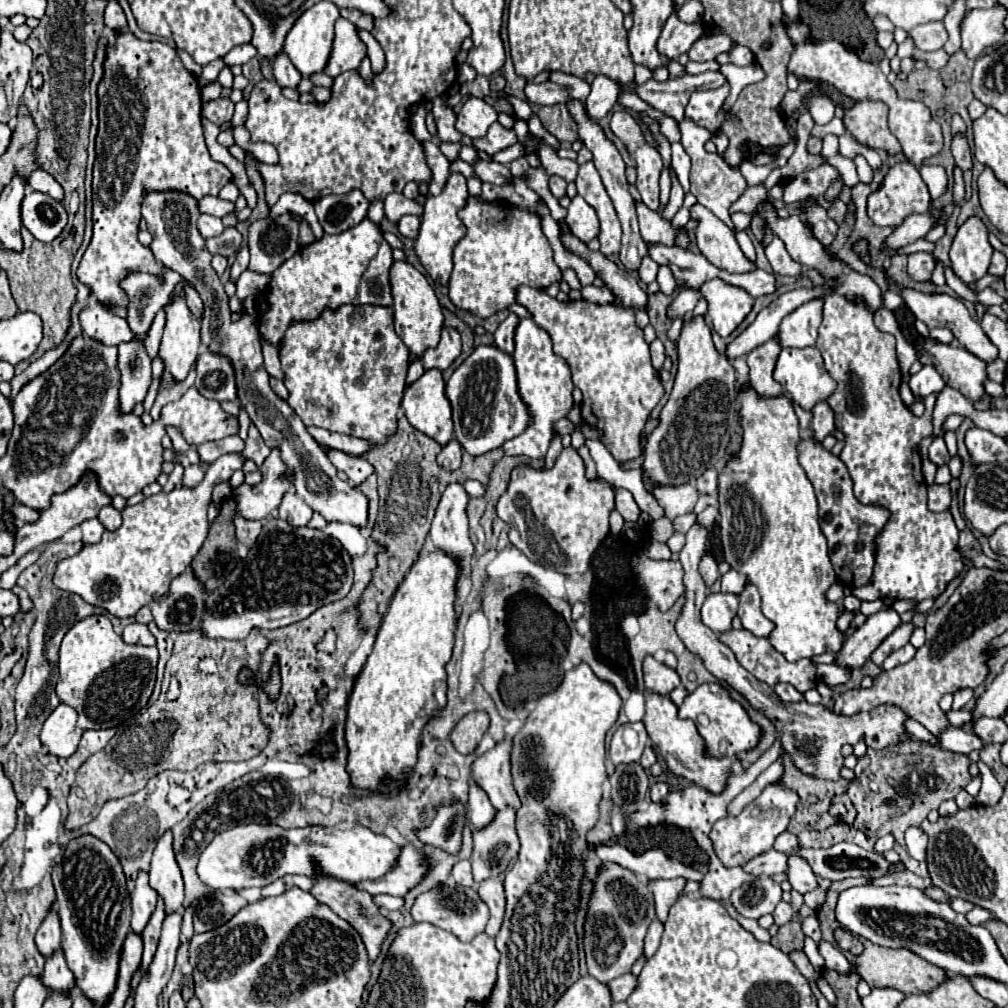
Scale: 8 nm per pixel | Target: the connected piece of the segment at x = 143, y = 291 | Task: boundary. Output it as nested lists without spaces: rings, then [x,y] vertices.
[[[164,270],[164,284],[150,274],[130,274],[122,280],[122,288],[128,294],[128,324],[136,334],[146,336],[156,312],[168,302],[174,286],[182,280],[180,274]]]

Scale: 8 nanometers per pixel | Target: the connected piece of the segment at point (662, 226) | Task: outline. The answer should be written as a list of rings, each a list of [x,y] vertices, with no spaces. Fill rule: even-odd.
[[[642,202],[636,204],[636,212],[638,212],[638,222],[640,222],[640,234],[648,246],[656,246],[656,244],[674,246],[676,244],[678,230],[668,220],[648,210]]]

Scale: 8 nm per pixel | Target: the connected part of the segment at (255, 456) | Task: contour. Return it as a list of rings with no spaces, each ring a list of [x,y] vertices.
[[[252,424],[248,430],[248,438],[246,438],[246,448],[242,450],[242,454],[250,460],[256,462],[256,466],[262,466],[264,458],[270,454],[270,448],[262,442],[262,436],[258,434],[258,428]]]

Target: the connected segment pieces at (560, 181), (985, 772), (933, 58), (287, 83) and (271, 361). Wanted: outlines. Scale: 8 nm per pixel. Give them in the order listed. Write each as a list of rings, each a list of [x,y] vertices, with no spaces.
[[[550,176],[550,192],[560,200],[566,196],[566,180],[560,176]]]
[[[976,764],[980,770],[982,780],[980,791],[975,798],[977,804],[997,804],[1003,794],[1003,787],[996,780],[992,771],[985,764]]]
[[[918,50],[916,58],[918,58],[918,60],[926,60],[928,66],[930,66],[930,68],[936,68],[936,70],[938,70],[938,68],[944,68],[946,62],[950,60],[950,56],[948,56],[944,50],[936,50],[936,52],[920,52],[920,50]]]
[[[280,54],[274,60],[274,78],[282,88],[296,88],[300,84],[300,74],[294,70],[294,64],[288,60],[286,54]]]
[[[262,340],[262,352],[264,352],[264,366],[268,376],[284,380],[282,368],[280,368],[280,360],[278,360],[278,350],[274,346],[270,346],[266,340]]]

